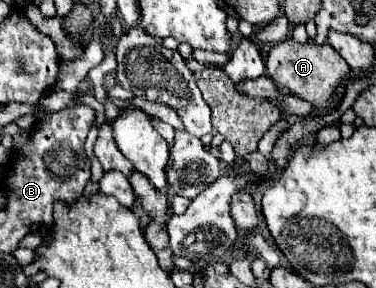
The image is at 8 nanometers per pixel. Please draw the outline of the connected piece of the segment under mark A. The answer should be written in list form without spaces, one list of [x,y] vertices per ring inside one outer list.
[[[287,38],[269,50],[265,68],[267,68],[267,74],[273,78],[273,82],[289,88],[291,94],[307,100],[309,104],[313,104],[317,108],[325,108],[333,98],[335,86],[341,84],[345,80],[345,76],[349,76],[347,62],[331,46],[315,44],[311,40],[301,44],[293,38]]]

